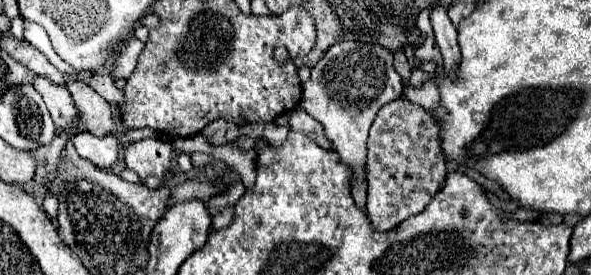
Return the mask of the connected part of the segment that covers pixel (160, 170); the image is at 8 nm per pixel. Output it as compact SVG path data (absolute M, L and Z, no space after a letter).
M143 139L135 141L125 151L125 163L135 171L141 183L149 189L159 189L165 181L165 175L171 171L177 151L171 143L161 139Z

